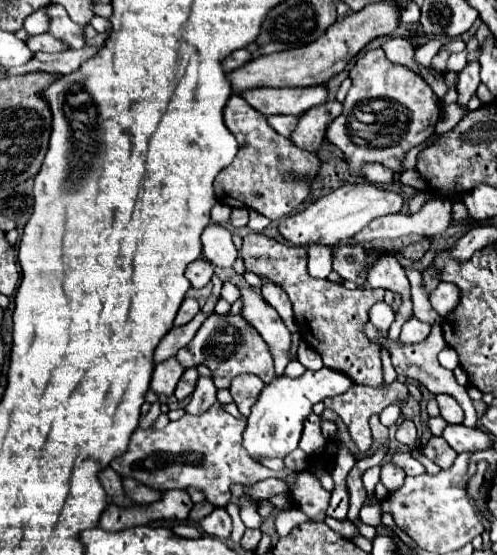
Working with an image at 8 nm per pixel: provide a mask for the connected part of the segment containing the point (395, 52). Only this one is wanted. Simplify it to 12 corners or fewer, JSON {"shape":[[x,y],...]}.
{"shape":[[391,38],[381,48],[391,62],[409,66],[417,74],[413,46],[405,38]]}

